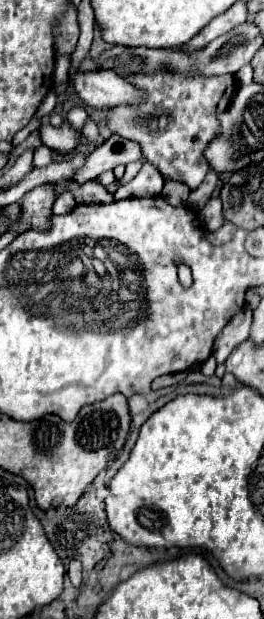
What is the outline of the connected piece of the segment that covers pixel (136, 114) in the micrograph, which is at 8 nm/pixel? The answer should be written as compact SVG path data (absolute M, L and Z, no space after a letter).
M158 69L154 73L128 73L124 79L144 91L146 97L140 105L112 107L106 115L106 125L114 135L136 141L142 147L144 157L152 161L166 179L174 179L196 189L210 169L204 159L204 147L216 137L216 115L228 109L230 97L236 91L234 75L184 77L170 69Z

